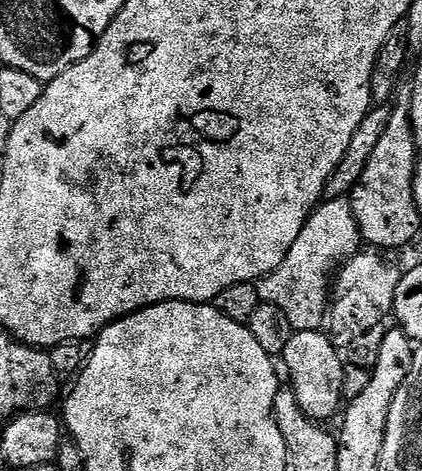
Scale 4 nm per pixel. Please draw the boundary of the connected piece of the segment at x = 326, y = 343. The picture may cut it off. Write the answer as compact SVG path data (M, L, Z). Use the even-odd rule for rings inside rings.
M300 330L288 340L281 361L286 361L286 370L290 373L289 389L293 390L300 408L316 422L325 423L334 413L339 413L343 405L342 388L344 386L344 358L339 347L335 346L331 335L322 330ZM338 405L339 410L338 410Z

